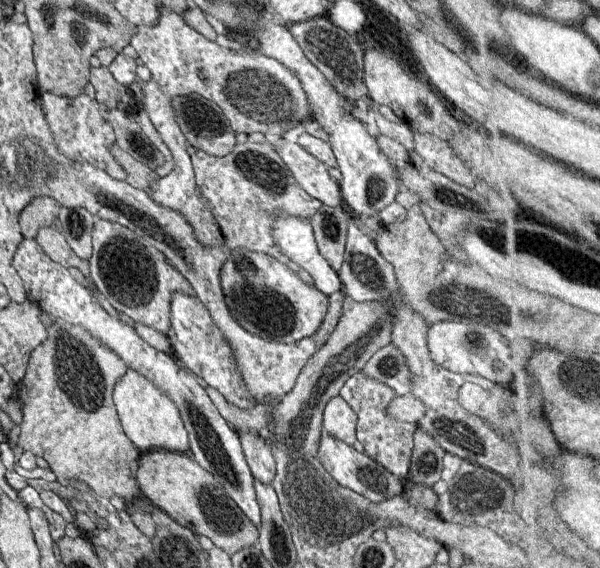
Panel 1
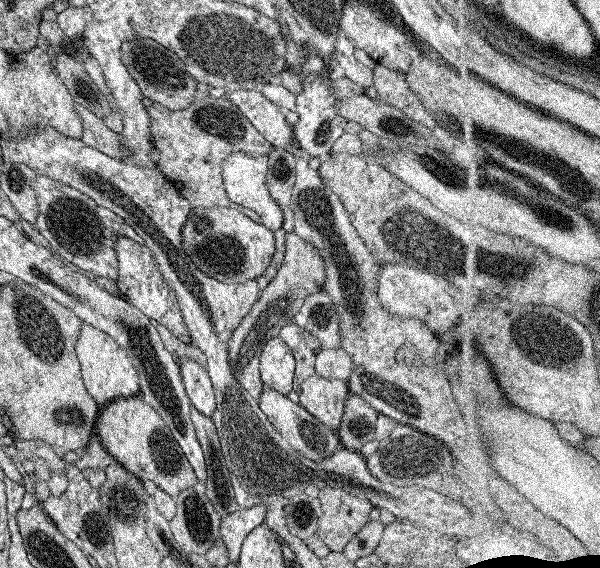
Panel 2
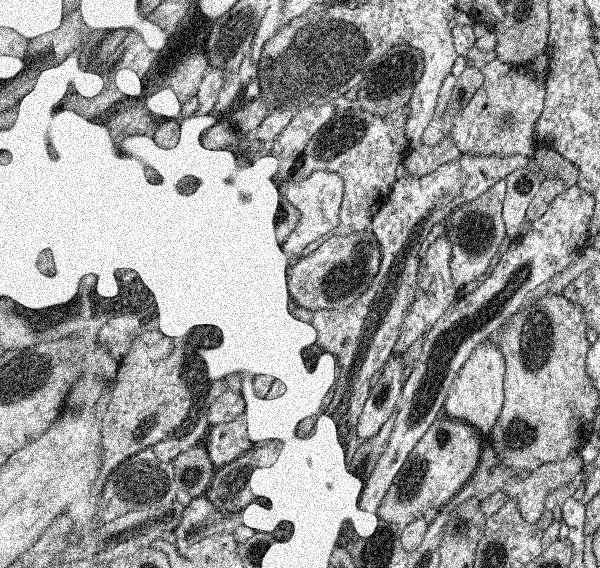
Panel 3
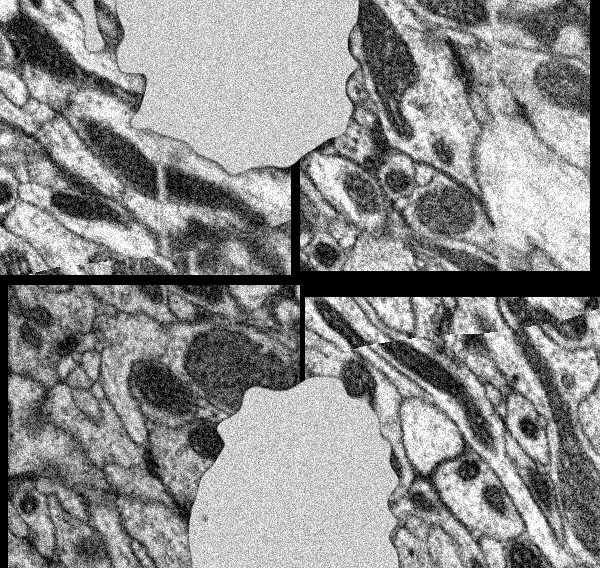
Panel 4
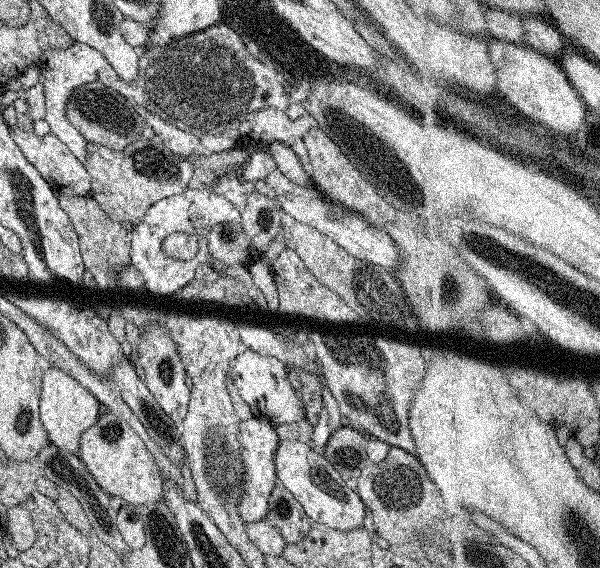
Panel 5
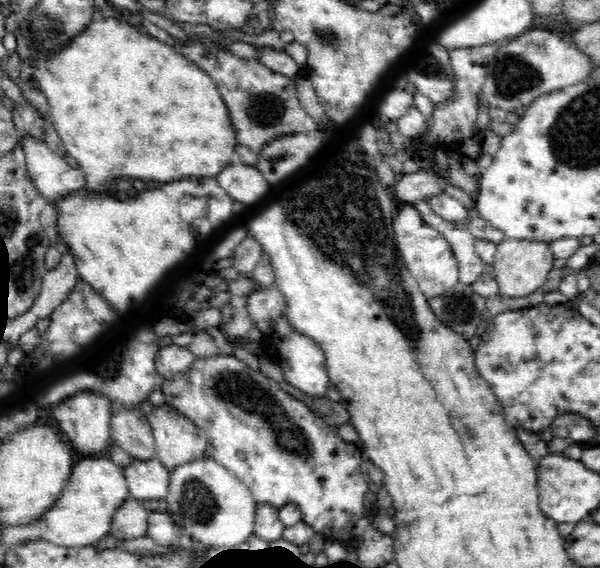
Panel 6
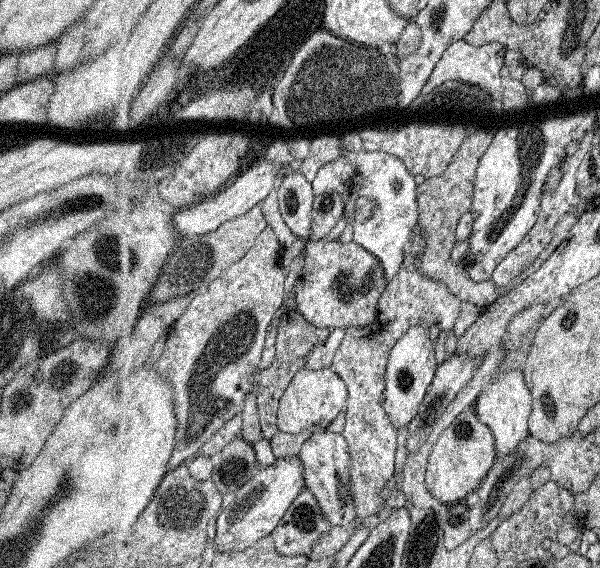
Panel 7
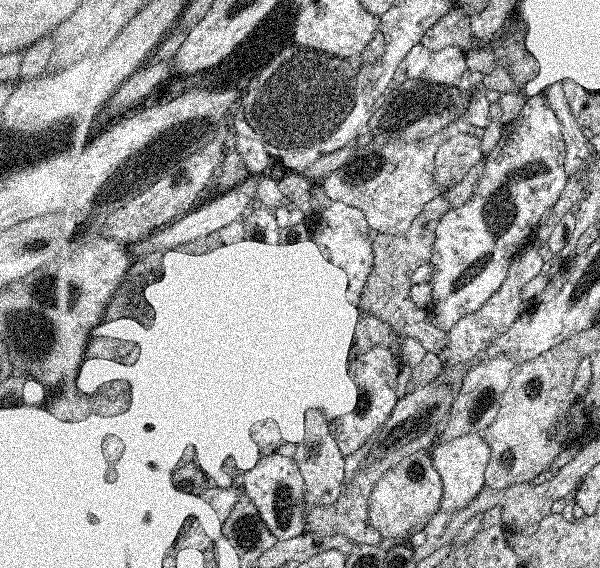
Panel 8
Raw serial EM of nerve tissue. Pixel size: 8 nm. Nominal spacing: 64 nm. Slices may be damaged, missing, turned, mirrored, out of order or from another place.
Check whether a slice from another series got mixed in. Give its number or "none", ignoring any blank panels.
6

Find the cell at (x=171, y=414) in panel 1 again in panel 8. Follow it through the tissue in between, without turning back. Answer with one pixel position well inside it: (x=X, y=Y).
(x=461, y=463)

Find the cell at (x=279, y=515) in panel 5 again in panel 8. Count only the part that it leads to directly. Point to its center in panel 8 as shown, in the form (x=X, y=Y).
(x=242, y=537)

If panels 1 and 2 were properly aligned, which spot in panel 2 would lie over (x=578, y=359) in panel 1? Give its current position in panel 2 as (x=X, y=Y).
(x=535, y=316)

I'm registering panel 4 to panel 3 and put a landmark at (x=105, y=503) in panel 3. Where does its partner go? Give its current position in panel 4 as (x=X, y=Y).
(x=483, y=230)

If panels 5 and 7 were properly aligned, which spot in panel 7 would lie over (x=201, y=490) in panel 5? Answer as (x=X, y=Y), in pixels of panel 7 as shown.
(x=384, y=495)

